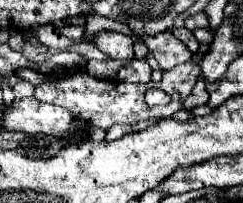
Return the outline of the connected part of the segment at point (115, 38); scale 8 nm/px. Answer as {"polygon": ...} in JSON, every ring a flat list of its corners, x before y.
{"polygon":[[103,30,93,36,93,44,113,60,131,60,133,54,133,40,121,32]]}

